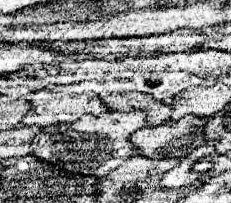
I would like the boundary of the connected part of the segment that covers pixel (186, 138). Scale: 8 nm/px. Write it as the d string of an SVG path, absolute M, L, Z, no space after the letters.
M186 115L180 121L166 121L158 127L138 129L130 135L130 141L136 147L136 153L150 159L184 157L186 151L204 145L202 125L206 125L204 117Z

